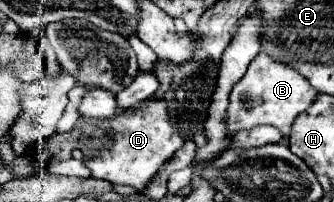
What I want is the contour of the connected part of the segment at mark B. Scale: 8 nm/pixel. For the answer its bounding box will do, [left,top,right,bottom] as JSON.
[228,52,318,136]

